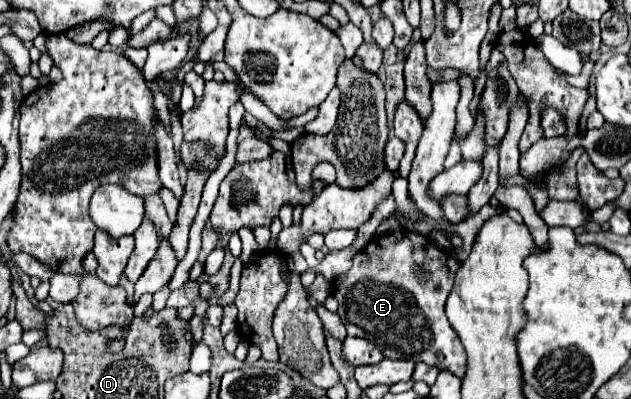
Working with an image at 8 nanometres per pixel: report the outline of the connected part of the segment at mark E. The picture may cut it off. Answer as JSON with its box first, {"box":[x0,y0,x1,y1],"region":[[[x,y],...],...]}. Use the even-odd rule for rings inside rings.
{"box":[333,229,463,377],"region":[[[397,229],[387,235],[377,235],[353,257],[353,267],[333,281],[333,295],[339,299],[337,315],[347,327],[347,335],[363,337],[375,343],[387,359],[411,359],[415,363],[425,361],[427,365],[435,365],[437,369],[449,369],[457,377],[463,377],[463,345],[445,317],[445,301],[451,293],[453,279],[459,267],[461,263],[455,257],[435,247],[433,241],[421,233]],[[415,267],[423,267],[427,271],[427,281],[415,277]]]}

